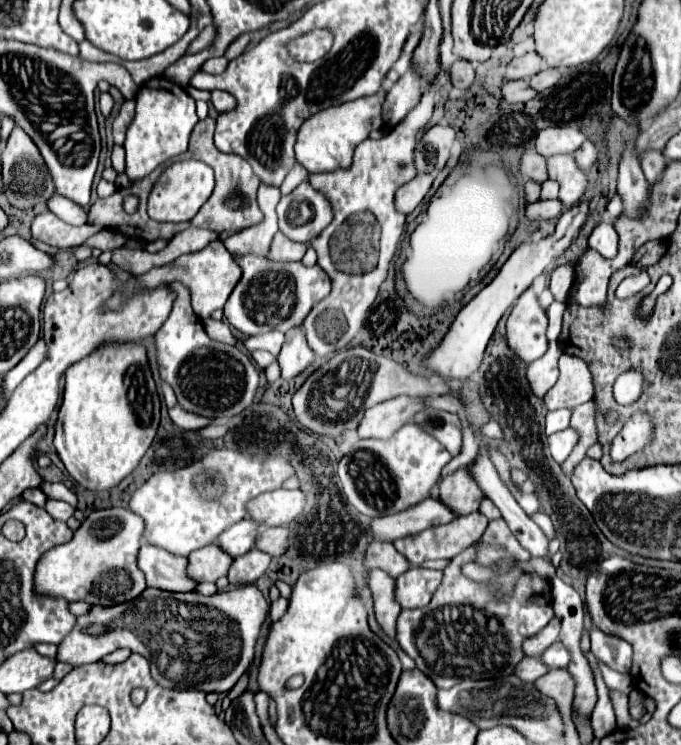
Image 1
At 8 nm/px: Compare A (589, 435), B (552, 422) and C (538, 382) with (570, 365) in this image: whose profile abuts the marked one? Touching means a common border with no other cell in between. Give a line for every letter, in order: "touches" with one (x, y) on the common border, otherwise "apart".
A: touches (581, 403)
B: touches (559, 408)
C: touches (557, 377)

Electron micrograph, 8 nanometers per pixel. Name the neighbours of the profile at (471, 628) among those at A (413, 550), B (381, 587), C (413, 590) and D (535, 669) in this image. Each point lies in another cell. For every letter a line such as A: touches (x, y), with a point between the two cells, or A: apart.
A: touches (460, 552)
B: touches (396, 625)
C: touches (430, 598)
D: touches (517, 665)

